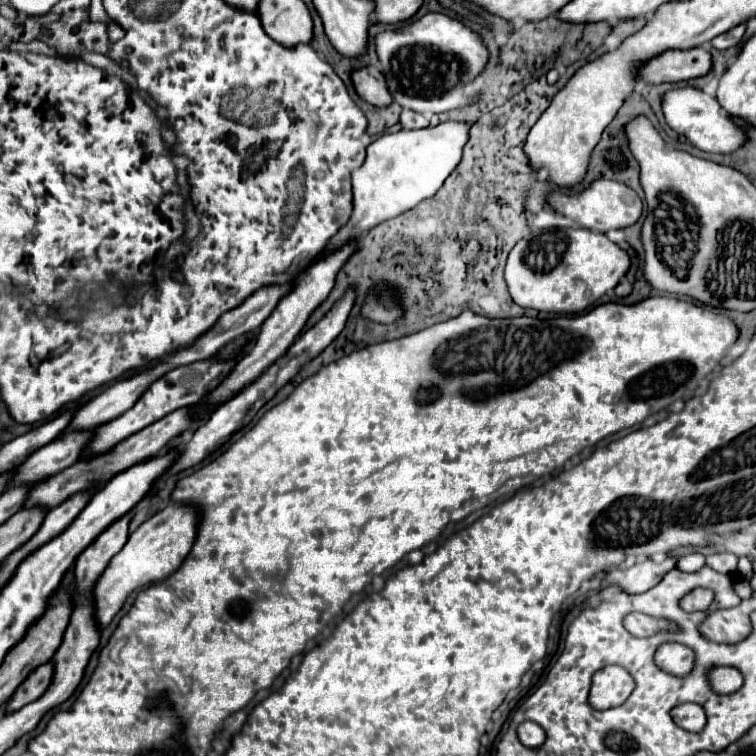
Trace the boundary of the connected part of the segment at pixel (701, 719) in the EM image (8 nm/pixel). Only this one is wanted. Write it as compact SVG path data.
M682 704L672 710L674 722L678 722L684 730L700 732L706 726L706 714L700 704Z

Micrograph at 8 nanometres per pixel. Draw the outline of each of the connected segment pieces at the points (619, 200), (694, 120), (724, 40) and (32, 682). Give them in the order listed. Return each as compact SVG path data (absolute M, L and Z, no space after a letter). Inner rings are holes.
M596 180L578 196L564 196L564 194L552 194L550 204L566 218L572 218L578 226L596 230L596 232L608 232L614 228L628 228L636 224L642 216L642 202L638 194L628 188L622 182L614 180Z
M676 88L664 96L662 104L666 122L678 134L684 134L696 148L712 154L732 154L748 142L748 132L744 126L736 124L720 106L718 100L696 88Z
M738 24L738 26L734 26L732 30L728 30L728 32L720 34L720 36L716 36L716 38L712 40L712 46L718 48L718 50L738 46L740 40L742 40L742 36L744 36L744 32L746 32L746 26L744 26L744 24Z
M52 660L38 666L34 672L30 672L30 676L14 692L14 696L10 700L10 712L38 700L48 690L48 686L52 684L52 676L54 676L54 662Z

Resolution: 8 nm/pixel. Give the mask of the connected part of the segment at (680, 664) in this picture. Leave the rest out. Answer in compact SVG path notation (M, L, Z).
M664 642L658 646L654 660L662 670L670 674L688 674L694 664L694 652L684 644Z

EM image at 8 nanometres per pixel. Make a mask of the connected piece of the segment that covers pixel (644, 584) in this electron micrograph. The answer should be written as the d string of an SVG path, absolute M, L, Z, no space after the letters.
M668 556L664 562L654 562L654 560L646 560L642 564L636 564L628 570L612 570L608 572L608 584L618 584L622 586L622 590L630 592L630 594L638 594L638 592L646 592L652 586L656 586L662 576L672 570L676 566L676 558Z

